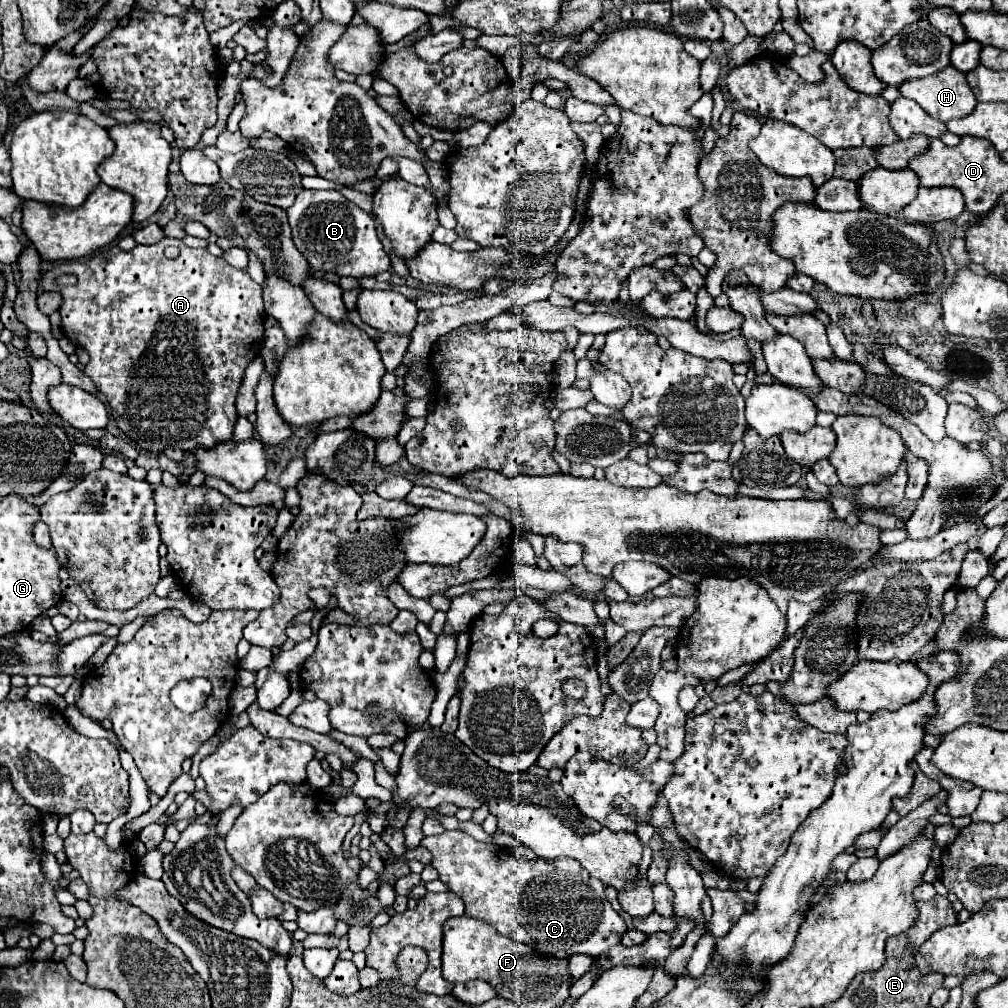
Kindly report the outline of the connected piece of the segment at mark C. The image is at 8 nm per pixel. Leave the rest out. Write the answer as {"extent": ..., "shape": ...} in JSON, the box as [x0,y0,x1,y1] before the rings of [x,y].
{"extent":[420,830,626,960],"shape":[[[446,830],[438,836],[426,836],[420,846],[432,852],[432,866],[438,870],[440,880],[464,900],[466,916],[492,924],[502,936],[510,936],[536,950],[544,950],[544,956],[566,960],[570,952],[584,952],[596,958],[602,950],[616,946],[626,932],[624,920],[612,910],[604,896],[604,884],[590,878],[590,874],[586,874],[586,870],[582,870],[582,866],[572,858],[524,860],[520,856],[502,856],[500,846],[476,842],[472,836],[456,830]]]}

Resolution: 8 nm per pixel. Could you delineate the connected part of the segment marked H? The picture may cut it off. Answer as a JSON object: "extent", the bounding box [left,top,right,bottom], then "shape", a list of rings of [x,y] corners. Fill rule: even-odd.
{"extent":[898,66,978,122],"shape":[[[946,66],[944,70],[930,74],[926,78],[920,80],[910,80],[904,82],[902,86],[898,86],[900,94],[904,98],[912,98],[916,100],[932,118],[940,120],[940,122],[950,122],[954,118],[964,118],[966,114],[970,114],[974,110],[974,106],[978,104],[974,98],[974,92],[970,90],[970,86],[966,86],[966,76],[960,70],[954,70],[952,66]]]}

